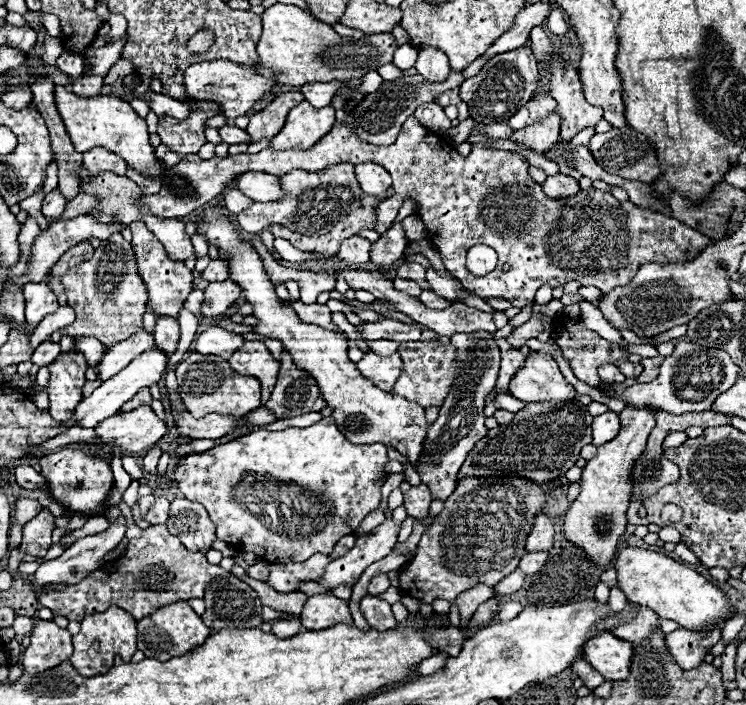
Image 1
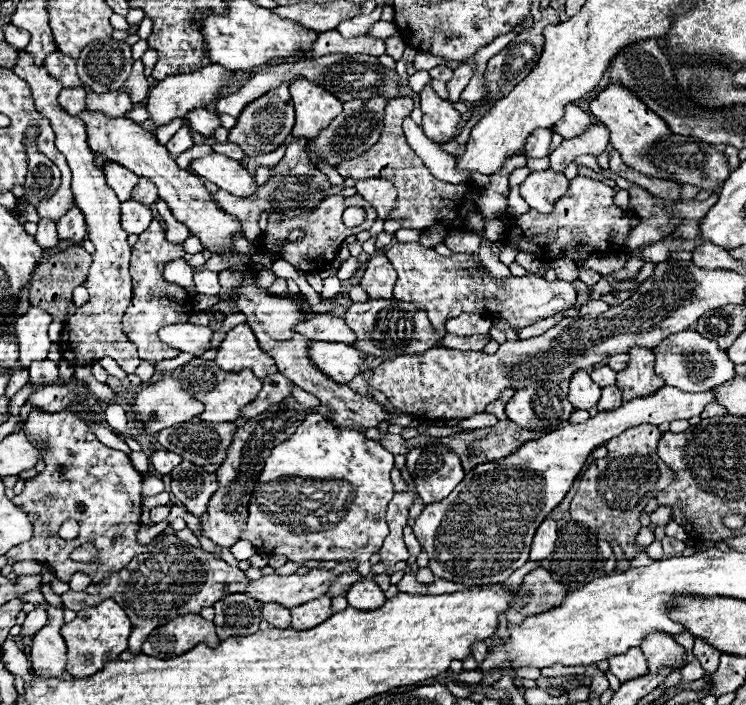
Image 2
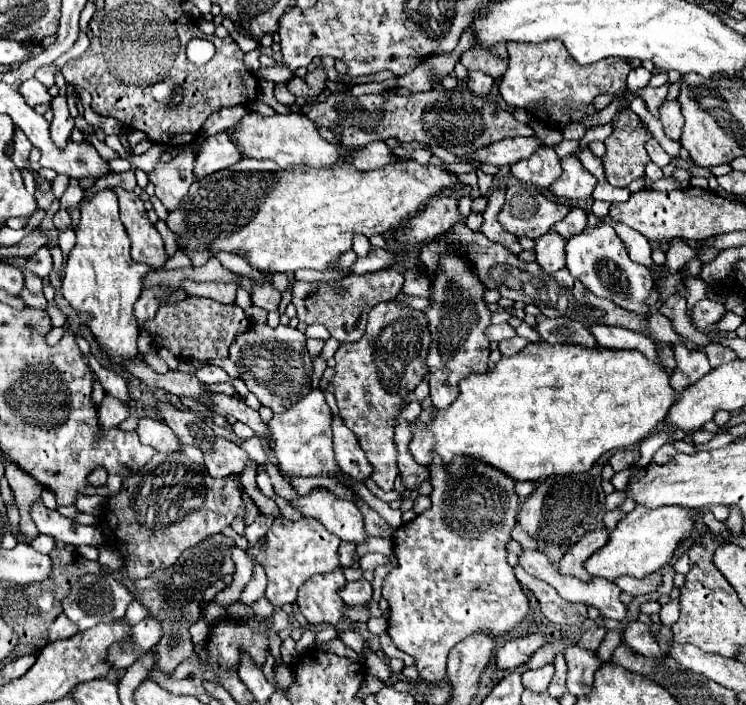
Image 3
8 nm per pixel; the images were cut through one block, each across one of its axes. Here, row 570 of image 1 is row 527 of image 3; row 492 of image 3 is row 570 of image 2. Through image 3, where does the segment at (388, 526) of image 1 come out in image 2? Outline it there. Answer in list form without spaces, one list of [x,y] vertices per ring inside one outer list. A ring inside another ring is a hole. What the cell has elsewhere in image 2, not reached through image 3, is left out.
[[[310,568],[306,574],[264,576],[248,586],[248,596],[258,602],[276,602],[286,608],[300,606],[308,600],[316,600],[322,594],[328,594],[332,582],[338,578],[334,570],[328,568]]]

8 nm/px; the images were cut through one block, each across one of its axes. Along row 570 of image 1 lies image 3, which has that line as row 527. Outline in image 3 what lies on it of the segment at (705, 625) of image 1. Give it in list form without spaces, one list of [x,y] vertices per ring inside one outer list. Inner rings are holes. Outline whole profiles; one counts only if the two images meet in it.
[[[636,506],[610,532],[608,544],[600,548],[600,552],[590,556],[590,560],[586,562],[586,570],[592,576],[600,576],[606,580],[616,580],[618,576],[624,576],[624,574],[634,576],[634,578],[644,578],[660,570],[672,560],[674,550],[678,548],[682,540],[690,536],[694,526],[696,526],[696,520],[692,516],[692,510],[688,508],[664,506],[664,508],[650,510],[644,506]]]

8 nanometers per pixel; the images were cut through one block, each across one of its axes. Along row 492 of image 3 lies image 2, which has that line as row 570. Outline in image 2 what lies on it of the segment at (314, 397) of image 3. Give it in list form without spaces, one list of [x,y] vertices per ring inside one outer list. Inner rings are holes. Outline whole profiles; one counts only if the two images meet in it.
[[[308,414],[306,420],[282,444],[274,446],[270,458],[254,486],[248,504],[248,520],[242,540],[248,540],[264,554],[284,554],[292,562],[308,560],[356,560],[358,572],[374,578],[368,558],[382,548],[388,536],[384,512],[394,496],[390,472],[394,470],[394,456],[376,440],[366,438],[356,430],[336,430],[324,416]]]

